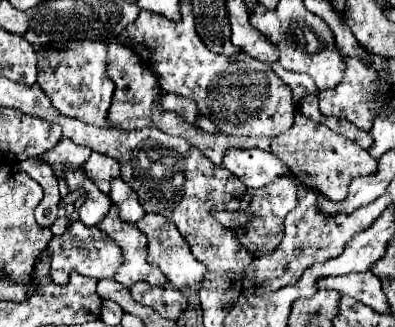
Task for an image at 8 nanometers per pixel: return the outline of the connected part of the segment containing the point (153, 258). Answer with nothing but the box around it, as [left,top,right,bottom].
[136,212,206,290]

